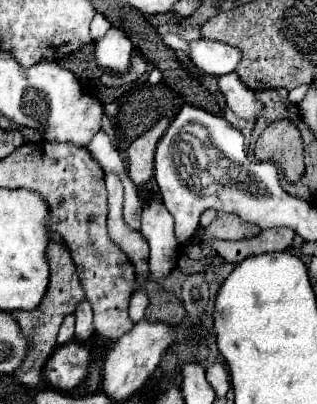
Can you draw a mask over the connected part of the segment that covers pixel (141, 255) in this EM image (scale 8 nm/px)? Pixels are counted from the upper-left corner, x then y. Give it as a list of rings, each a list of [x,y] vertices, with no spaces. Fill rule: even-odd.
[[[105,174],[108,193],[107,230],[111,240],[129,256],[135,268],[147,268],[143,260],[149,256],[149,246],[145,238],[133,230],[123,218],[123,184],[115,174]]]

